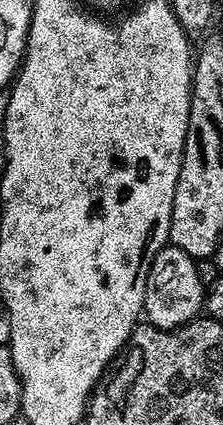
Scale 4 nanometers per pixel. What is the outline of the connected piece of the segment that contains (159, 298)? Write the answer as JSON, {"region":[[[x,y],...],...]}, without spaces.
{"region":[[[166,246],[152,260],[144,291],[143,319],[155,328],[170,330],[189,324],[201,315],[206,304],[206,289],[198,278],[196,261],[186,250]]]}

